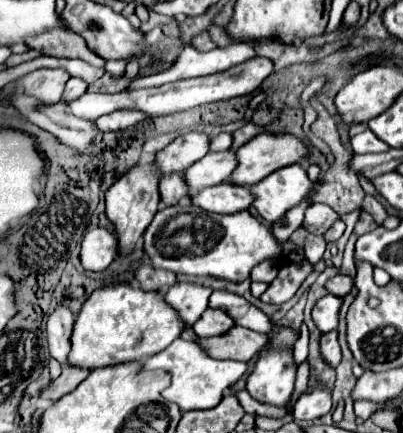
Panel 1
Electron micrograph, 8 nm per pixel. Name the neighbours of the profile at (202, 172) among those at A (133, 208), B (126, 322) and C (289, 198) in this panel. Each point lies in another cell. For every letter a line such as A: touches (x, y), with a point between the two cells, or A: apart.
A: apart
B: apart
C: apart

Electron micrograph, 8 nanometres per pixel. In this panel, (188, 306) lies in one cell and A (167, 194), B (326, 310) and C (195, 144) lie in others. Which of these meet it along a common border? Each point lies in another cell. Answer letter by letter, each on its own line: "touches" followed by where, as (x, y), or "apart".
A: apart
B: apart
C: apart

